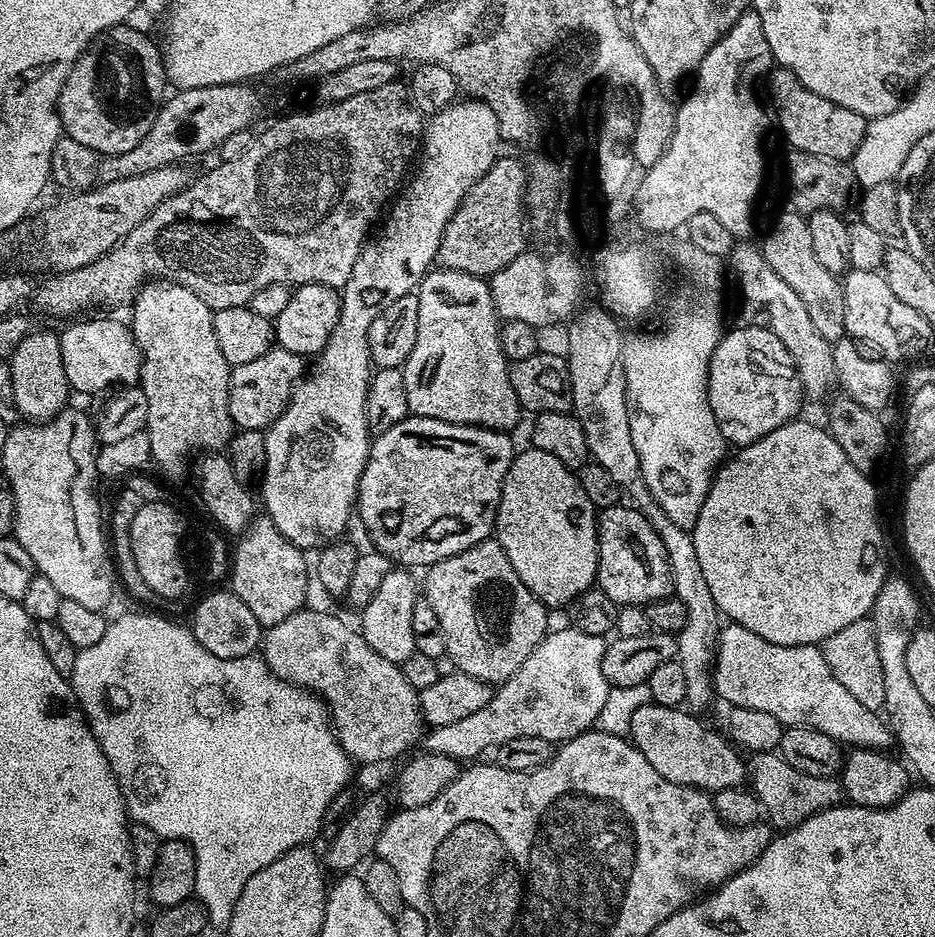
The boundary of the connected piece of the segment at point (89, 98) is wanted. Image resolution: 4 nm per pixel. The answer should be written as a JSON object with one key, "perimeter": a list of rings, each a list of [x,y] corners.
{"perimeter":[[[127,23],[115,24],[113,28],[100,33],[74,61],[60,92],[58,111],[61,129],[67,136],[92,148],[101,157],[117,156],[126,154],[126,150],[134,150],[134,146],[146,138],[166,96],[164,58],[157,41],[155,44],[147,40],[138,29],[128,27]]]}

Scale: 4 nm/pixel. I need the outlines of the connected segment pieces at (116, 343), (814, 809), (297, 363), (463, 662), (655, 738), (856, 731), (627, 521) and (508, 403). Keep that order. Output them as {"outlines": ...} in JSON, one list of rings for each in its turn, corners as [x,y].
{"outlines":[[[[84,320],[72,322],[65,332],[59,333],[62,350],[62,366],[66,370],[69,389],[76,392],[100,392],[111,384],[116,386],[136,386],[140,383],[140,365],[142,357],[140,346],[132,336],[132,329],[127,323],[119,324],[116,320]]],[[[761,752],[753,760],[756,761],[752,764],[750,788],[760,799],[761,809],[766,813],[773,829],[794,828],[802,821],[823,812],[824,809],[839,805],[845,799],[839,779],[796,772],[794,766],[787,764],[783,756],[776,752]]],[[[274,346],[269,352],[262,354],[262,358],[254,358],[254,362],[235,365],[228,387],[228,405],[233,425],[240,430],[271,428],[272,423],[288,409],[294,385],[305,375],[304,364],[305,361],[290,354],[290,350]]],[[[495,538],[478,542],[431,565],[426,575],[428,577],[422,580],[422,596],[432,607],[434,614],[438,614],[438,622],[442,622],[447,659],[452,659],[459,671],[474,678],[487,680],[493,686],[510,679],[522,666],[522,662],[530,658],[530,654],[543,642],[549,631],[549,609],[524,585],[522,578],[518,578],[514,566],[510,566],[510,558],[506,558],[502,546]]],[[[651,702],[638,706],[638,710],[634,710],[634,718],[630,718],[628,736],[646,762],[662,774],[662,778],[701,790],[715,789],[716,776],[724,772],[724,760],[734,759],[738,755],[737,749],[723,735],[720,737],[718,733],[711,732],[684,711],[683,707],[667,708]]],[[[725,623],[720,629],[718,647],[714,653],[714,692],[718,697],[729,700],[737,708],[766,710],[774,714],[778,722],[793,728],[817,728],[831,740],[852,748],[888,750],[894,737],[888,724],[877,713],[866,710],[830,670],[823,651],[814,644],[771,644],[758,634],[746,630],[741,624]]],[[[623,503],[615,504],[612,508],[605,508],[599,513],[598,516],[598,527],[596,530],[596,578],[598,581],[598,587],[601,588],[606,594],[610,594],[610,598],[613,600],[617,606],[623,605],[639,605],[647,606],[652,603],[653,600],[663,600],[673,591],[672,578],[670,566],[667,562],[667,554],[664,549],[662,538],[659,537],[658,532],[656,532],[654,526],[644,517],[644,514],[635,506],[629,506],[629,508],[624,508]]],[[[432,270],[420,282],[418,291],[418,338],[414,342],[414,350],[410,350],[410,358],[405,362],[402,369],[406,382],[406,402],[408,411],[413,416],[425,416],[451,424],[472,424],[476,428],[492,428],[496,432],[511,433],[512,427],[522,417],[522,409],[518,398],[514,394],[514,386],[510,386],[510,374],[508,369],[510,361],[504,356],[500,345],[500,324],[496,315],[496,308],[492,305],[492,289],[487,279],[471,276],[465,272],[450,272],[447,270]]]]}

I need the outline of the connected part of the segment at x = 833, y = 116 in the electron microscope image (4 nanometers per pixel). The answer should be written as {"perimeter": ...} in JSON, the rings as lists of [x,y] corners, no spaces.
{"perimeter":[[[773,67],[766,77],[767,84],[772,104],[776,107],[776,120],[793,149],[820,155],[822,158],[851,161],[868,129],[866,117],[814,94],[802,86],[793,72],[785,68]]]}

